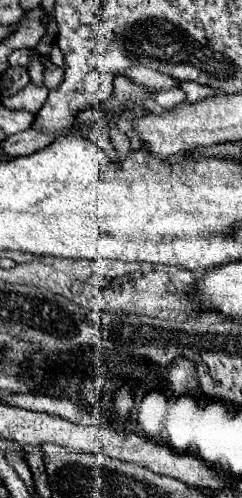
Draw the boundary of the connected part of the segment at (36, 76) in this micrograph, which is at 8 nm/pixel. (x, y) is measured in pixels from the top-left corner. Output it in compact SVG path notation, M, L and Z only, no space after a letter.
M38 54L32 56L28 72L30 72L30 82L32 84L42 84L44 82L44 66L40 64L40 56Z

